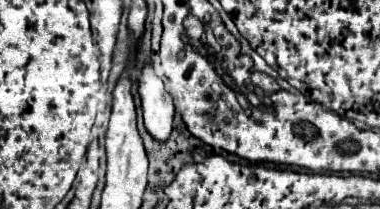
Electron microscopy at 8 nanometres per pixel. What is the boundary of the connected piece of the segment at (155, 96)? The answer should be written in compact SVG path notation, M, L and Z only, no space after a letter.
M147 61L145 67L141 69L141 75L139 75L137 83L139 83L145 127L151 133L153 139L163 143L171 135L173 97L165 91L163 81L155 75L155 71L151 67L151 61Z

